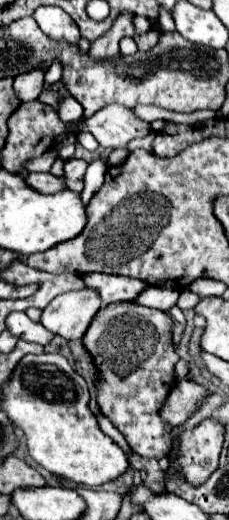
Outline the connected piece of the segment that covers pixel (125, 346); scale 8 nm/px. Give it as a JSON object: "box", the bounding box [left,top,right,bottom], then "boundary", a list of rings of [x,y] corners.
{"box":[82,302,180,458],"boundary":[[[116,302],[100,308],[82,342],[98,370],[96,400],[100,410],[124,434],[128,446],[144,458],[164,458],[172,450],[172,426],[160,418],[160,406],[176,382],[174,366],[180,356],[172,344],[174,320],[154,308]]]}

